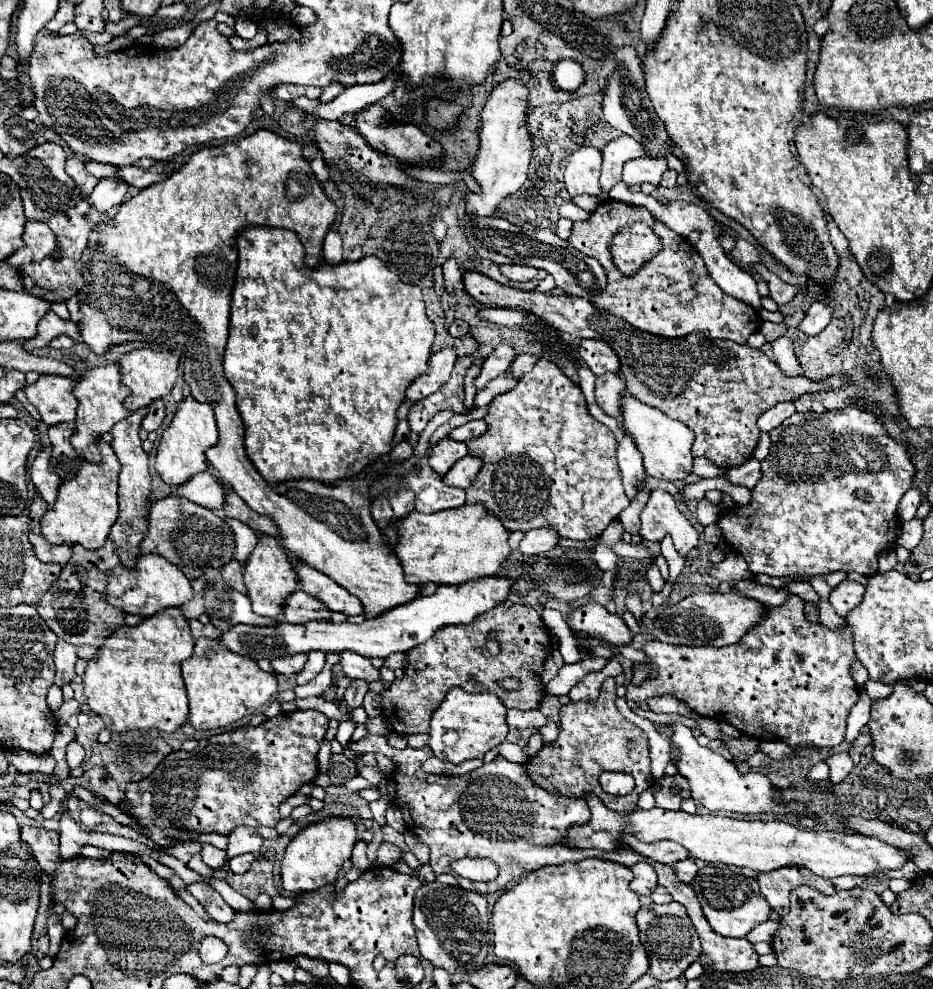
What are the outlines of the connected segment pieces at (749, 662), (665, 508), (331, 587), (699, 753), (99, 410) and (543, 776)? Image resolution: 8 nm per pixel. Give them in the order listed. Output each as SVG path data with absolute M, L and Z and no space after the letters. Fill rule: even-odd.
M791 595L781 607L769 607L767 617L755 625L737 645L729 647L679 647L661 641L649 641L645 653L657 667L659 677L643 681L639 687L629 685L626 699L647 701L657 695L673 695L685 701L695 713L717 721L731 723L741 733L763 739L779 739L791 747L837 747L845 739L845 721L859 693L851 677L851 663L857 659L851 629L831 631L821 623L809 623L803 613L803 601Z
M663 489L651 491L651 497L645 509L641 511L639 535L647 541L657 541L657 543L665 535L671 535L675 548L684 556L699 543L697 529L679 511L675 499Z
M298 565L295 572L297 589L311 593L319 601L323 601L331 611L339 611L345 615L361 615L363 613L361 601L355 595L351 595L347 589L337 585L333 579L323 575L321 571L307 567L307 565Z
M671 723L669 725L673 729L671 735L671 747L679 751L679 759L677 759L677 771L679 775L687 777L689 785L691 785L691 797L695 801L699 801L701 805L705 805L709 811L735 811L735 813L777 813L777 815L803 815L807 813L807 807L791 801L791 803L781 803L775 801L777 793L771 787L767 775L761 773L739 773L737 765L729 759L725 759L723 755L701 747L697 743L697 739L693 737L691 729L681 725L681 723Z
M109 363L107 367L97 367L93 371L87 371L77 381L77 385L75 385L75 397L79 399L77 419L75 419L77 433L71 437L71 445L85 461L89 461L89 463L101 461L101 453L95 447L95 443L103 433L109 433L115 423L119 423L121 419L125 419L129 415L129 411L123 407L123 401L127 395L129 395L129 389L121 385L121 373L119 373L117 363Z
M609 677L603 681L601 695L595 703L571 703L561 709L561 731L555 743L541 747L541 751L535 757L529 757L529 761L523 765L529 773L529 777L535 781L535 785L567 795L567 797L583 797L585 793L597 795L605 807L611 811L635 811L637 799L643 791L651 787L653 775L649 765L649 741L647 735L633 723L629 723L615 705L617 693L615 693L615 679ZM603 771L623 771L633 775L635 789L633 793L625 797L607 795L599 785L599 775Z

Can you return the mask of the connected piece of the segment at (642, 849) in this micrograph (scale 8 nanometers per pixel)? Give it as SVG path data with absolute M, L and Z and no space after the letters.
M623 837L625 843L641 853L647 859L653 859L657 863L665 863L665 865L675 865L677 861L687 859L687 849L683 849L681 845L677 845L675 841L657 841L657 843L643 843L637 837Z

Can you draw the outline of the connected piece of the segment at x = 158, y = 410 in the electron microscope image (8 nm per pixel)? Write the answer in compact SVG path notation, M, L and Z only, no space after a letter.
M157 399L147 409L149 409L149 413L143 419L143 429L145 431L157 431L161 427L163 419L165 419L165 405L163 405L161 399Z

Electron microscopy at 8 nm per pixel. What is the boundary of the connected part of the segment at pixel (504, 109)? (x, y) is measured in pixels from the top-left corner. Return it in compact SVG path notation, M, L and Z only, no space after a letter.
M505 79L493 87L493 91L481 111L481 133L479 133L481 145L479 145L477 161L471 169L471 175L481 185L481 193L469 193L469 197L467 197L467 213L473 217L475 215L477 217L491 215L507 195L517 193L523 187L523 183L527 181L527 167L533 157L533 139L531 139L531 133L527 127L527 97L529 97L529 89L523 81Z

